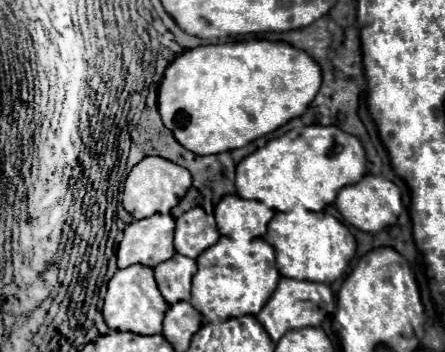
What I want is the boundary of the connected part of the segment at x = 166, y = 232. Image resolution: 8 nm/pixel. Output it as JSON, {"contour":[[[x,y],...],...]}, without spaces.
{"contour":[[[152,215],[140,221],[132,221],[124,229],[124,239],[118,247],[118,267],[140,263],[146,267],[156,267],[168,261],[174,251],[174,219],[172,215]]]}

